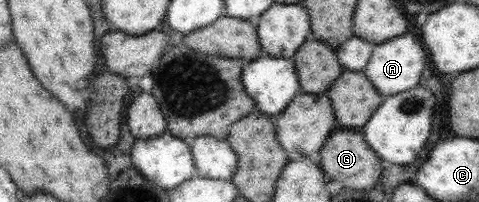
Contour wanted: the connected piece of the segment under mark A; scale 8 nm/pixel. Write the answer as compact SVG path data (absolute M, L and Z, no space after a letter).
M402 34L374 45L362 73L379 93L379 96L385 98L411 90L420 84L421 70L425 70L427 62L425 52L423 52L421 44L417 42L417 38L413 38L411 34Z

